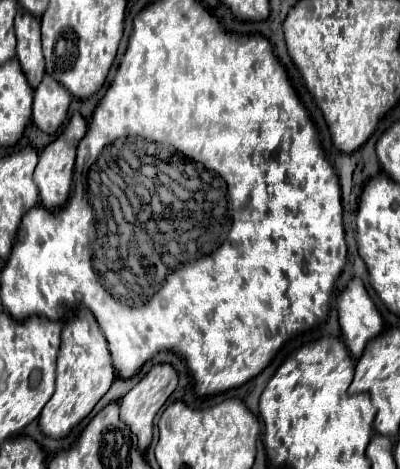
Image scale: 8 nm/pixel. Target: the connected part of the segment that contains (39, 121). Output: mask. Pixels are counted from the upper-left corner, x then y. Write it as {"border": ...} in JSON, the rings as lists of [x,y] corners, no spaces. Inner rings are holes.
{"border":[[[44,75],[42,83],[34,91],[34,125],[52,135],[66,119],[72,95],[50,75]]]}

